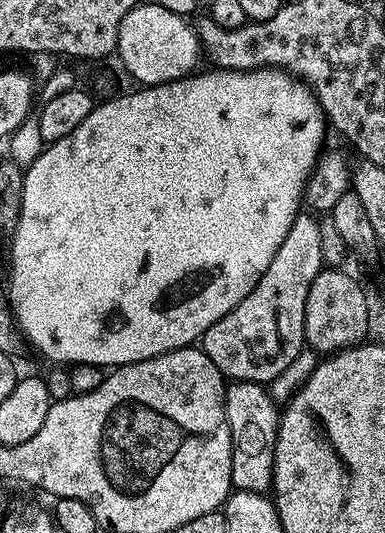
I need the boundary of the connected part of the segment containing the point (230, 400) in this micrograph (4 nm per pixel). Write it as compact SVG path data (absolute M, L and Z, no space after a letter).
M238 381L225 390L225 414L231 427L233 462L231 479L237 491L265 491L273 483L273 466L276 457L277 432L281 427L279 405L273 402L264 384L256 381Z

